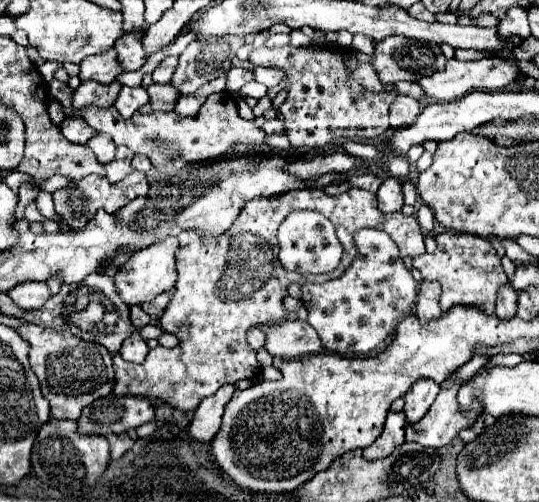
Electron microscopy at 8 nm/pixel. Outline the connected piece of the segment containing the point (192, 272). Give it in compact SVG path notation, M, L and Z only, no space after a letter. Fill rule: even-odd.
M355 187L341 195L327 195L323 189L303 189L289 191L273 199L255 199L245 205L245 211L241 211L225 235L203 237L193 230L183 231L177 236L179 251L175 293L161 317L161 327L177 335L181 343L175 349L151 349L141 365L126 362L119 353L115 353L113 393L119 397L141 395L149 399L163 399L175 409L193 413L197 405L205 397L211 397L221 385L235 383L239 379L255 379L259 375L259 363L255 359L255 351L245 341L245 333L251 329L249 325L257 325L253 321L261 317L263 325L285 319L287 311L281 301L287 295L287 287L309 281L307 275L281 269L277 263L277 227L281 225L283 215L299 210L321 211L327 215L335 226L345 253L335 271L318 274L317 278L310 275L310 281L323 283L335 279L349 267L357 255L353 233L361 227L387 231L397 243L401 257L417 257L425 253L423 233L415 217L407 217L403 213L381 213L377 209L377 197ZM251 211L257 211L259 219L257 215L251 215Z

